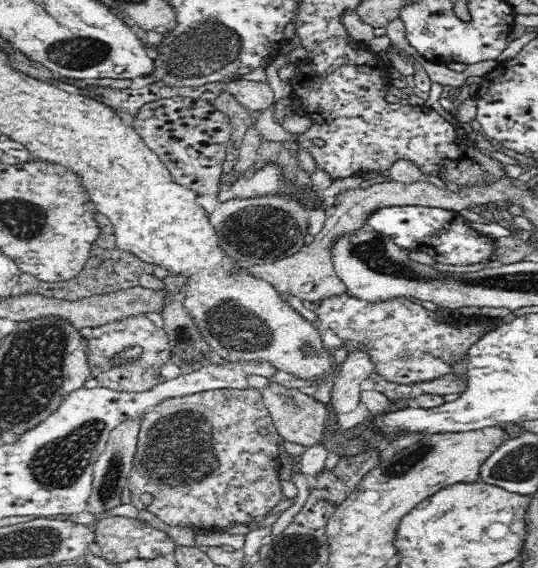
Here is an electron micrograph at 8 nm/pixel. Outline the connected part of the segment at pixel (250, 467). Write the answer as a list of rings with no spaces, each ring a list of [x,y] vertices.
[[[245,384],[245,390],[221,388],[161,401],[140,422],[134,467],[126,478],[132,505],[149,510],[167,525],[200,526],[212,531],[265,518],[284,498],[279,484],[279,442],[285,442],[273,424],[262,394]]]

